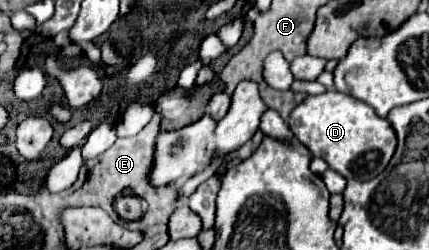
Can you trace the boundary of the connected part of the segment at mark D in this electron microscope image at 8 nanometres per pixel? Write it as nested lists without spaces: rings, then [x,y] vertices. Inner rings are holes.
[[[324,91],[320,95],[308,95],[298,107],[294,107],[294,111],[290,113],[288,119],[288,127],[294,133],[294,137],[304,143],[314,157],[320,157],[328,163],[330,169],[334,169],[336,173],[340,173],[346,179],[360,179],[360,181],[370,181],[376,175],[380,175],[386,165],[390,163],[394,151],[396,151],[396,133],[392,129],[392,125],[388,123],[388,119],[374,115],[374,109],[350,95],[344,95],[340,91]]]

